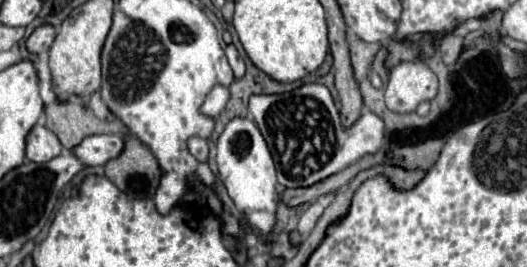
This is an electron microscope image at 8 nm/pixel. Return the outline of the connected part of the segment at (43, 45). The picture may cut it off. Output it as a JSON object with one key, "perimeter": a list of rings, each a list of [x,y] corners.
{"perimeter":[[[39,26],[33,30],[33,34],[27,38],[27,50],[37,54],[37,52],[47,52],[51,42],[55,38],[53,26]]]}

